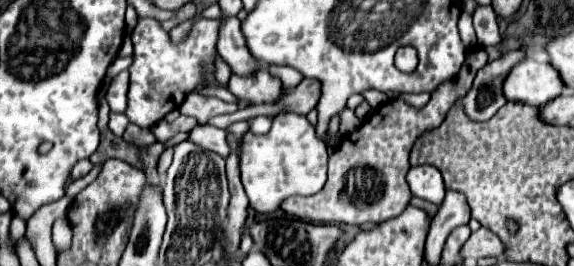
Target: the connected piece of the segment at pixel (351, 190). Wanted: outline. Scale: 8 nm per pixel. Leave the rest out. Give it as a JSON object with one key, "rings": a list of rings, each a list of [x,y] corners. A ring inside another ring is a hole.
{"rings":[[[470,49],[466,53],[466,61],[460,75],[454,81],[442,83],[432,93],[428,105],[422,109],[410,107],[402,99],[392,99],[384,103],[376,113],[370,115],[370,119],[362,123],[362,127],[358,127],[356,131],[352,131],[352,135],[346,135],[342,139],[342,143],[328,161],[328,181],[322,187],[322,191],[310,197],[288,197],[280,207],[286,213],[310,223],[366,225],[400,215],[408,207],[408,201],[412,197],[406,183],[406,173],[410,169],[408,155],[412,143],[418,135],[422,135],[428,129],[434,129],[438,123],[444,121],[452,101],[468,93],[476,71],[484,67],[486,59],[488,57],[484,49]]]}

